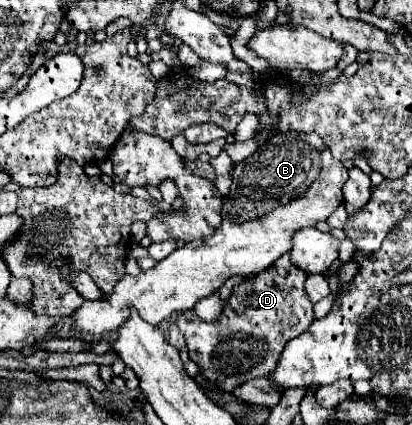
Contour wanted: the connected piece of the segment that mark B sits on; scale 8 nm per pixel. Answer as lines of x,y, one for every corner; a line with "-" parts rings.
289,131
289,133
279,133
279,135
275,135
273,139
269,139
269,143
261,145
251,157
247,157
247,159
243,159
241,163
235,165
233,183
231,183
231,191
229,191
229,201
227,201
225,207
223,207
223,225
213,233
213,237
189,241
189,243
185,243
183,247
175,249
169,257
165,257
165,261
159,261
153,269
141,271
137,277
125,275
121,281
117,281
113,293
111,293
111,295
105,295
101,301
85,301
85,303
83,303
77,311
73,311
73,315
71,315
73,329
77,329
79,333
85,333
85,335
87,335
87,333
89,333
89,335
97,335
97,337
101,339
101,343
113,345
113,337
117,337
117,329
127,321
127,317
129,317
129,313
131,313
131,307
137,309
137,313
141,313
141,319
143,319
143,321
149,321
149,325
157,325
157,327
159,327
159,323
163,323
165,319
169,319
173,313
183,313
183,311
187,311
187,309
193,309
199,299
205,299
205,297
211,297
213,293
217,293
217,291
221,289
221,285
223,285
229,277
233,277
233,275
251,277
251,275
257,275
257,273
269,269
269,265
273,265
283,253
291,251
291,235
293,235
295,231
299,231
299,229
303,229
303,227
315,227
317,221
327,221
327,217
337,209
337,205
339,205
341,199
343,199
341,187
343,187
345,181
347,181
347,169
341,165
341,161
337,161
337,159
329,153
329,147
321,141
321,137
317,137
317,133
293,133
293,131

